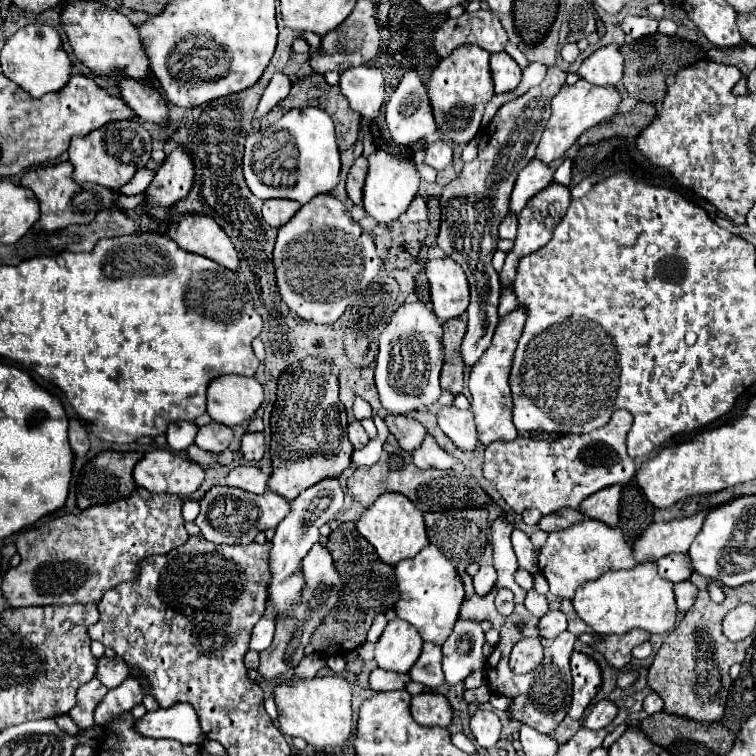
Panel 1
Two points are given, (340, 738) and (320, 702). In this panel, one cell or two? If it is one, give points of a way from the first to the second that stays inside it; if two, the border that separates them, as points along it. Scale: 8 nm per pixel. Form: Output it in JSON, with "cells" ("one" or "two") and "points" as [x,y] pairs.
{"cells":"one","points":[[329,723]]}

